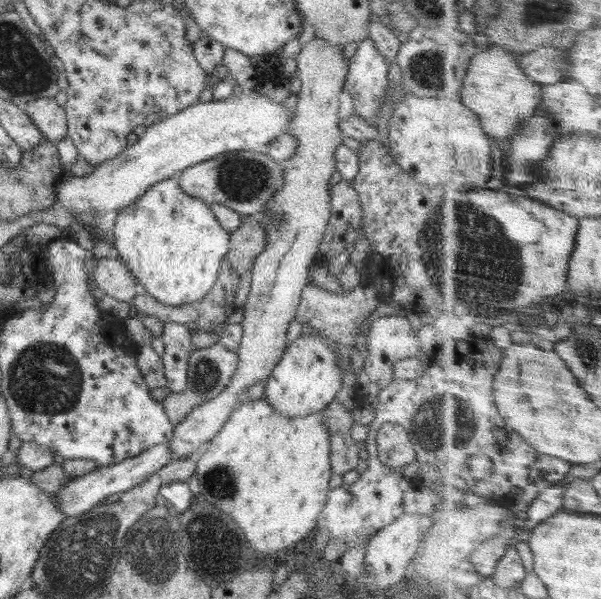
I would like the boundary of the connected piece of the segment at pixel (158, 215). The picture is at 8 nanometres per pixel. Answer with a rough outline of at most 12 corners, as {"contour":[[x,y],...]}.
{"contour":[[152,184],[114,255],[167,306],[203,299],[231,251],[209,204]]}

